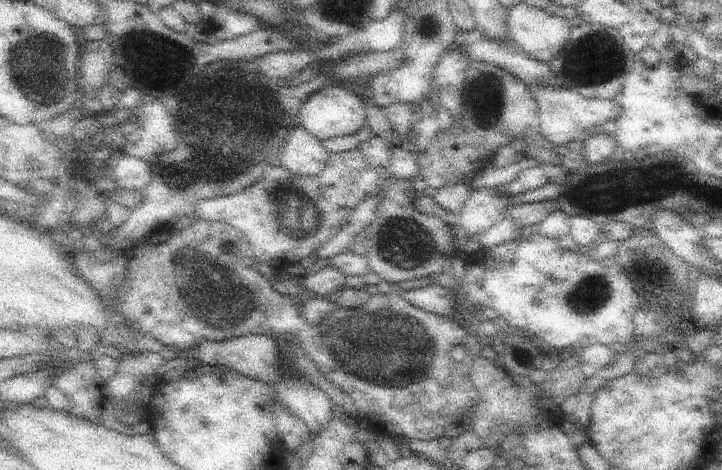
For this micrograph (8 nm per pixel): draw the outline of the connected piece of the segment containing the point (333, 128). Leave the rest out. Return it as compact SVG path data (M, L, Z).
M329 86L322 88L303 105L298 115L297 124L301 125L310 135L324 142L327 139L340 136L357 135L366 125L367 106L352 90L344 86Z

